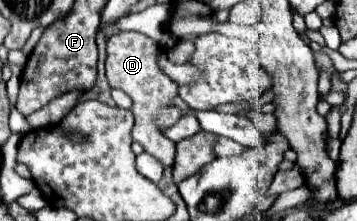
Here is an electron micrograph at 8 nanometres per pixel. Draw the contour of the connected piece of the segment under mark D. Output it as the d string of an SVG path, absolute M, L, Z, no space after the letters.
M134 31L118 33L118 35L110 37L106 45L108 45L106 79L108 79L110 87L118 87L118 89L126 91L134 101L132 113L136 117L136 123L132 129L132 139L138 141L144 147L144 151L150 153L152 157L156 157L164 167L172 167L174 143L162 135L162 131L156 127L154 119L160 109L172 105L172 99L178 95L178 85L174 81L170 81L170 77L158 69L158 63L156 63L158 45L150 37L146 37L142 33L134 33Z

